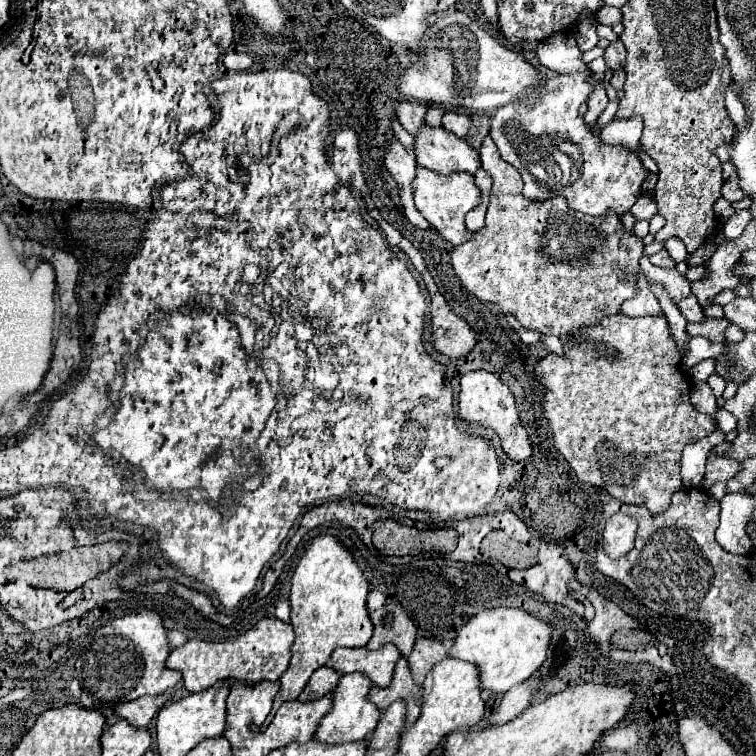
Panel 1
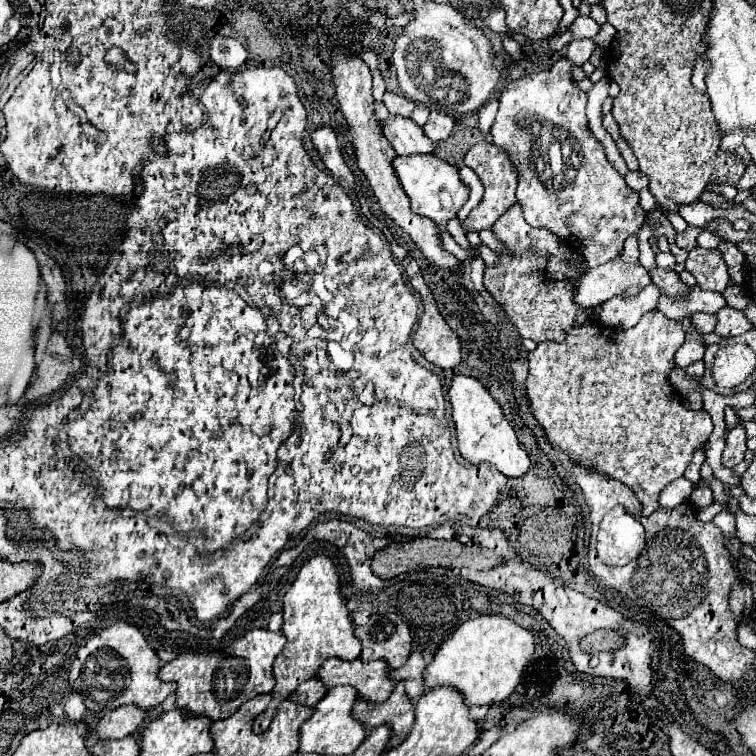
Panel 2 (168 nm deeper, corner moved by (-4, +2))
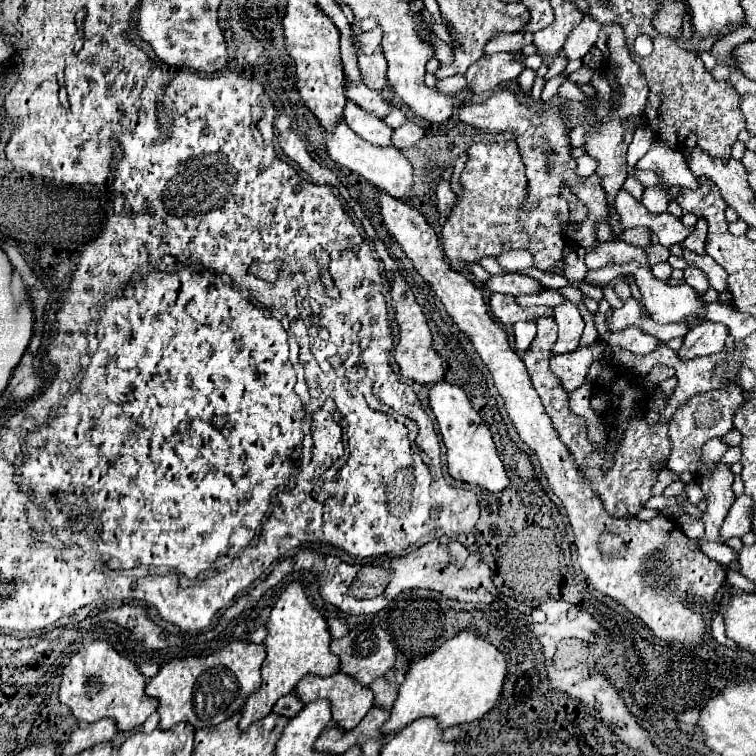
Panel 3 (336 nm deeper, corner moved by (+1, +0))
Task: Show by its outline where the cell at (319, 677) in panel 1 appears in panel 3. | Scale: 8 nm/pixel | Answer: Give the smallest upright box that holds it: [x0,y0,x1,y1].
[272,692,304,718]

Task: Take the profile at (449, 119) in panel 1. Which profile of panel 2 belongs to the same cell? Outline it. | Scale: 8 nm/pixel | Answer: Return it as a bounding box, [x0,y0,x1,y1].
[423,110,455,142]

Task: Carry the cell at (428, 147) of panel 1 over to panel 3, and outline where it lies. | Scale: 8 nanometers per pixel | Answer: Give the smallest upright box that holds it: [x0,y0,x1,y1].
[344,100,392,146]

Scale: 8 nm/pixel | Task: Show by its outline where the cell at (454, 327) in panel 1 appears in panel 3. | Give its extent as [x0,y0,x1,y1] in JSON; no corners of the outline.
[390,272,444,384]

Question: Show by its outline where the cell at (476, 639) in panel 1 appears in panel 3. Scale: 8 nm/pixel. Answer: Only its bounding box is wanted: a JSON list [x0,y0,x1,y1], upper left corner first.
[384,630,506,734]

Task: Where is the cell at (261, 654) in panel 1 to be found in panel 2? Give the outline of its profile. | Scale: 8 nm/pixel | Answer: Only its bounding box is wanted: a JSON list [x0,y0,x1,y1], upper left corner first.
[159,630,285,722]

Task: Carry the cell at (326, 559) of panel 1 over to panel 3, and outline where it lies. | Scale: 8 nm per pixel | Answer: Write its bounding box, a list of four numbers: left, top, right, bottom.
[238,582,340,728]

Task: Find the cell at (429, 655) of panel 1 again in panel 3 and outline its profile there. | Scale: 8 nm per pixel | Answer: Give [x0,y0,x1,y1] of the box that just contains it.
[370,676,398,708]

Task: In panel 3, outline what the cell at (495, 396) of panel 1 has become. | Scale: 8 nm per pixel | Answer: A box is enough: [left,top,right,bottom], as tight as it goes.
[430,382,510,492]

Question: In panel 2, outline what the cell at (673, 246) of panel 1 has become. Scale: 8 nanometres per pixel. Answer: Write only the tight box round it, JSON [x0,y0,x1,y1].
[671,246,731,292]

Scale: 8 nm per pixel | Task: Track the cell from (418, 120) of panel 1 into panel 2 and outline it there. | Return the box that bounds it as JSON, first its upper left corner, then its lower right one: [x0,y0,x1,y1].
[383,92,415,116]

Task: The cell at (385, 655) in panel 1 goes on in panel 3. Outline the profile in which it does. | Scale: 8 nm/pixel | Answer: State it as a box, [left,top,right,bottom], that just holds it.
[296,672,374,730]

